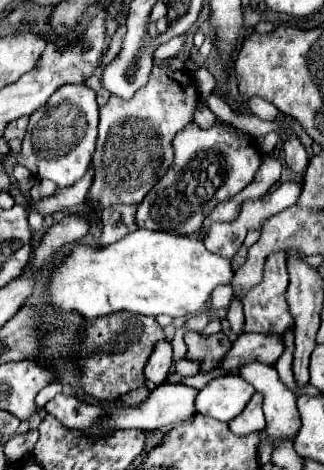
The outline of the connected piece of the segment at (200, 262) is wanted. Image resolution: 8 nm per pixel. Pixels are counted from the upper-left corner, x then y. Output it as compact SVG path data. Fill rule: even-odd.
M136 230L128 234L124 240L114 242L102 250L90 246L76 246L64 260L56 264L52 270L50 284L50 302L58 306L60 314L78 312L86 318L106 316L116 310L128 310L146 316L168 314L172 318L184 314L196 314L208 306L208 298L216 286L230 284L234 278L232 260L212 254L204 248L204 244L194 236L176 236L168 232L156 230Z

